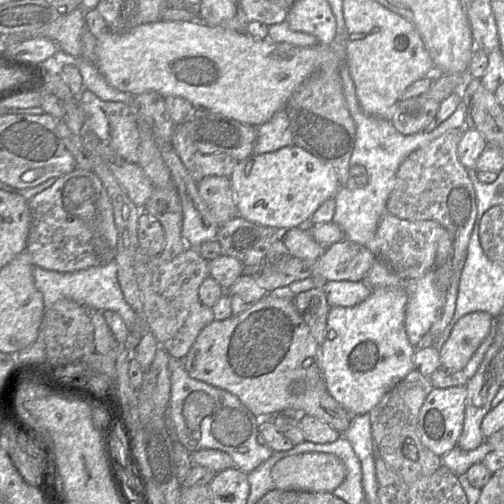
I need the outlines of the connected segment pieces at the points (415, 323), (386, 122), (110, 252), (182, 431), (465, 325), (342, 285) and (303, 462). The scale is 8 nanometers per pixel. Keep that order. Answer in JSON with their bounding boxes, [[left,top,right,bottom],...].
[[404,270,441,346],[333,64,471,257],[26,168,118,272],[167,357,274,473],[439,311,494,370],[323,281,372,307],[271,452,345,492]]

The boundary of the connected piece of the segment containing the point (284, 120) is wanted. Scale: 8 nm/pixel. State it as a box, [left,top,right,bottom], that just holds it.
[253,108,294,154]

